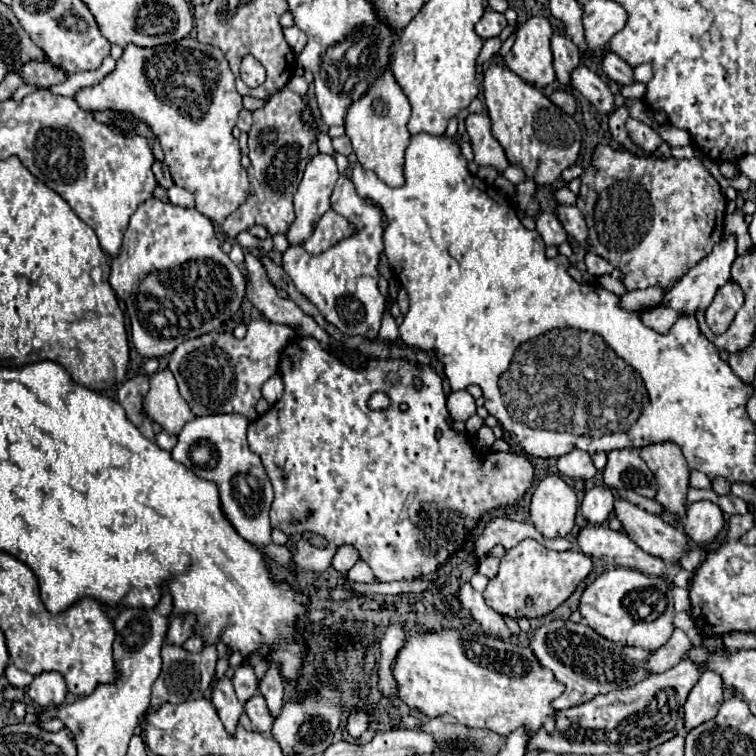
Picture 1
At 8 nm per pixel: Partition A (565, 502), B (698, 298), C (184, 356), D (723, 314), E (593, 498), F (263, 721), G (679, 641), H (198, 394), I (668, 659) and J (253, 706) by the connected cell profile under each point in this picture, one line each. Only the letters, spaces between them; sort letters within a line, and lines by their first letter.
A
B
C H
D
E
F J
G I

